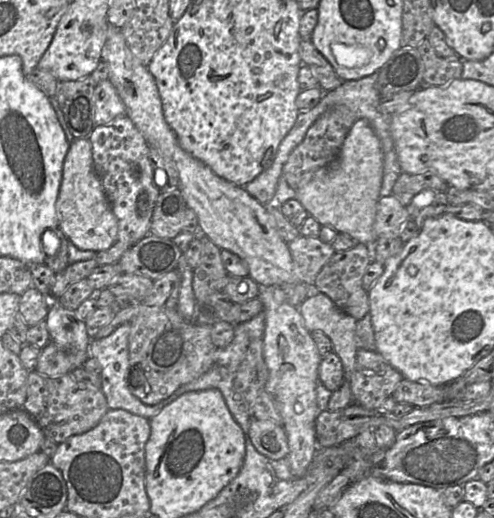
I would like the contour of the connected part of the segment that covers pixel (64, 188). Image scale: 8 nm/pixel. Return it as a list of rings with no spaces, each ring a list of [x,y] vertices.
[[[88,138],[73,139],[66,154],[56,201],[58,230],[80,250],[95,252],[111,248],[118,239],[118,220],[94,170],[92,145]]]

